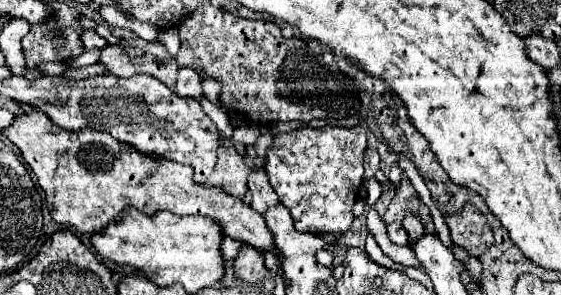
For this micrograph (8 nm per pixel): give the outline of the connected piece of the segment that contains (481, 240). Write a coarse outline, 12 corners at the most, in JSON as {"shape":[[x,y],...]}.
{"shape":[[471,202],[445,216],[451,244],[481,254],[495,242],[487,218]]}

